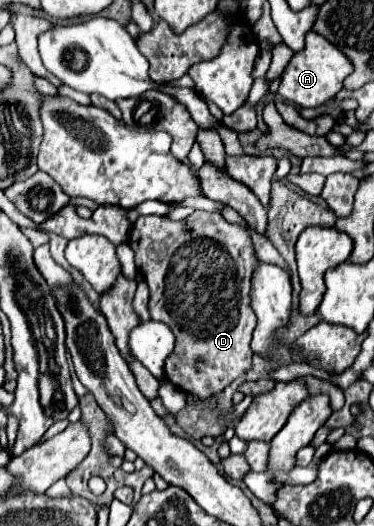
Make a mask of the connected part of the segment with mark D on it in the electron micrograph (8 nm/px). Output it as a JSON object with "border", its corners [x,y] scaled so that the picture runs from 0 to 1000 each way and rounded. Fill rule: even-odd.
{"border":[[[519,401],[487,420],[455,420],[428,409],[369,413],[353,428],[342,466],[358,477],[364,508],[385,530],[396,530],[401,572],[396,591],[412,610],[444,614],[471,637],[471,660],[439,690],[439,713],[455,728],[497,747],[519,747],[535,759],[610,736],[626,721],[674,702],[674,629],[684,622],[684,599],[668,584],[668,527],[684,508],[684,481],[663,439],[642,428],[610,424],[588,405]],[[524,686],[545,686],[545,702],[524,702]]]}

